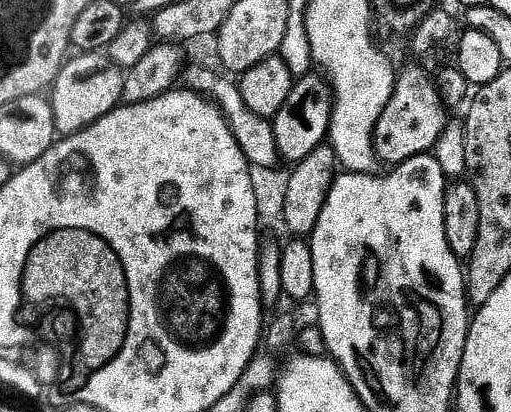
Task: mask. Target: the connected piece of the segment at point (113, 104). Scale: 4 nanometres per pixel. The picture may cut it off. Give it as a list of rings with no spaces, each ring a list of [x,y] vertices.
[[[79,52],[74,56],[63,64],[48,97],[50,106],[54,108],[55,130],[62,135],[78,133],[88,128],[123,104],[123,70],[119,69],[105,52]]]

